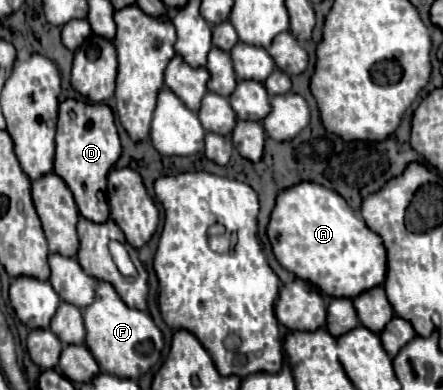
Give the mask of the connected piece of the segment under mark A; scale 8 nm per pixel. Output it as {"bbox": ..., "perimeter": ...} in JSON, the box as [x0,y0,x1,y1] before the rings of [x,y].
{"bbox":[267,182,387,298],"perimeter":[[[301,182],[293,188],[283,190],[277,196],[277,204],[275,210],[271,212],[271,224],[267,232],[279,264],[289,272],[293,272],[297,278],[311,282],[327,296],[357,298],[359,294],[385,282],[387,252],[381,238],[367,228],[363,216],[355,212],[335,190],[327,190],[325,186],[313,182]]]}

